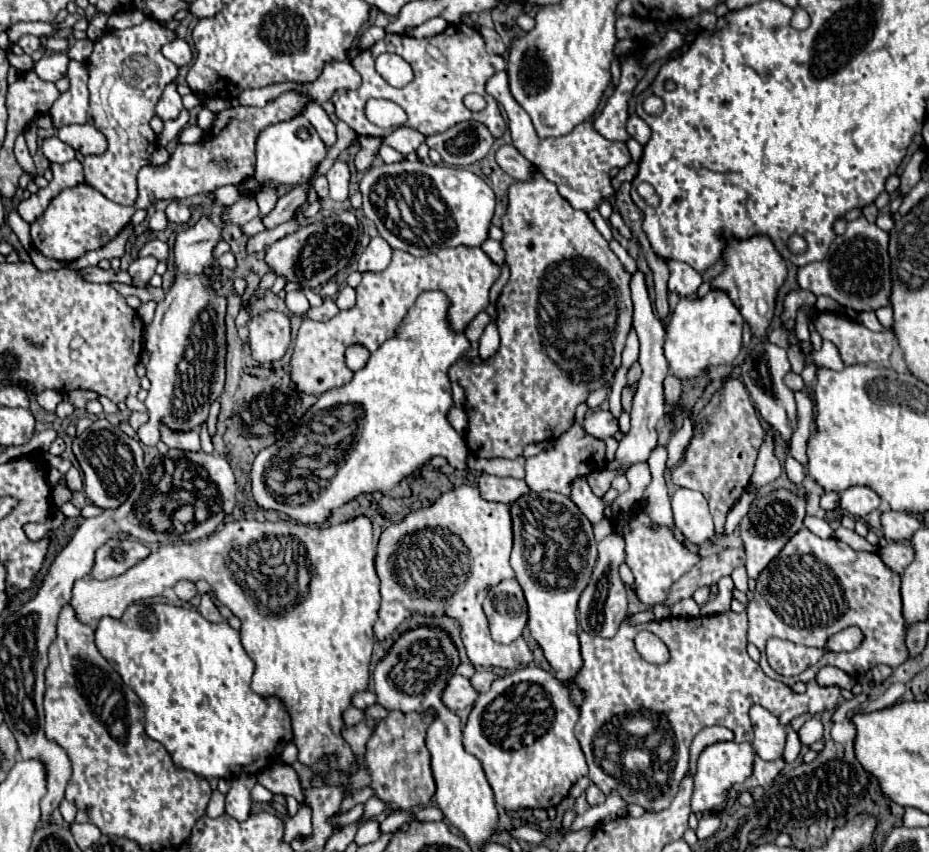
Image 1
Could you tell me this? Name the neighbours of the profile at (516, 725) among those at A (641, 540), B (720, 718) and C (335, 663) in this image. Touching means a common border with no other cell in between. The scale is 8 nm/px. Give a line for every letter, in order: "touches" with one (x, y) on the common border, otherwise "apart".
A: apart
B: touches (579, 742)
C: apart

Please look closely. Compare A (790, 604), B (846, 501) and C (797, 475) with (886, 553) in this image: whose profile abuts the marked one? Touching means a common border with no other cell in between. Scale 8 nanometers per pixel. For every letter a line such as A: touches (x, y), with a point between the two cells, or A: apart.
A: touches (886, 564)
B: apart
C: apart

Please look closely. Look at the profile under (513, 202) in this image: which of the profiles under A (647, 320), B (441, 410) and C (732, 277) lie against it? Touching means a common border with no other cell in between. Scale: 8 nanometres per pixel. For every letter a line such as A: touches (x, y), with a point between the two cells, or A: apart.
A: touches (631, 301)
B: touches (450, 368)
C: apart

